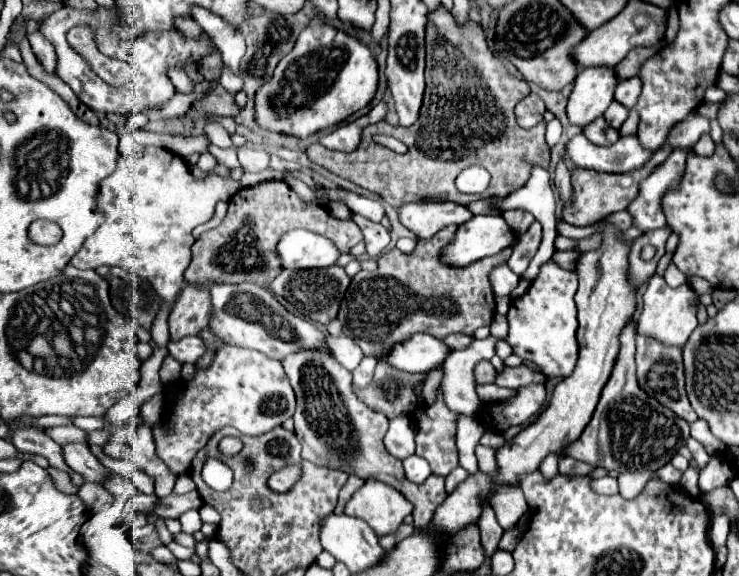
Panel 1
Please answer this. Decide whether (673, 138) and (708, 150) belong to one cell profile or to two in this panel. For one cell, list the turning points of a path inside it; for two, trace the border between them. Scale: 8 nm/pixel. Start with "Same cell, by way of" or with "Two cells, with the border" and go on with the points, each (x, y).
Two cells, with the border (692, 149), (694, 148), (694, 145), (696, 145), (696, 143), (698, 143), (698, 141), (701, 139), (702, 135), (710, 134)

